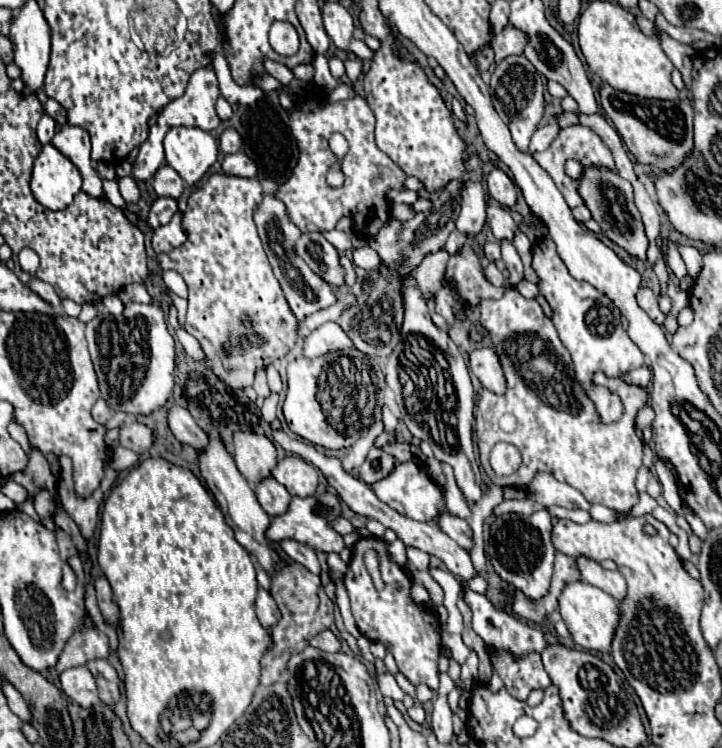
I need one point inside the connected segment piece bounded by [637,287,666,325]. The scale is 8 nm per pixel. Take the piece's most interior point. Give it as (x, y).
(647, 300)

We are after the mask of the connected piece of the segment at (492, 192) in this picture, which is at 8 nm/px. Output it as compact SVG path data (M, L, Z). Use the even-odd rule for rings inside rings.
M493 169L487 175L487 191L489 197L495 199L505 209L511 209L517 201L517 187L501 169Z

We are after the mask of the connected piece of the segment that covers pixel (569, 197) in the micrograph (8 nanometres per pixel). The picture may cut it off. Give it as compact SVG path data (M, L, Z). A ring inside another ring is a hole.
M571 125L571 127L561 129L559 135L555 137L555 141L551 143L551 147L545 149L545 151L541 151L541 153L533 153L533 157L535 157L535 161L551 175L551 179L555 181L557 189L563 193L563 197L565 197L565 201L567 201L567 205L569 205L571 209L577 207L577 205L581 205L583 199L581 199L581 195L577 193L577 181L569 179L569 177L565 175L565 171L563 171L563 163L565 163L569 157L579 159L583 165L601 165L601 167L615 169L611 151L603 145L603 141L599 139L599 135L597 135L595 131L591 131L589 127L583 127L583 125Z

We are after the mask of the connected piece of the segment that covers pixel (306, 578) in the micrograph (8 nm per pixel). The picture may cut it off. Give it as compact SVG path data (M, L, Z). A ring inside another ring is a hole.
M285 563L279 571L271 575L271 595L281 611L281 619L277 625L271 627L273 647L261 659L263 685L271 685L273 681L277 681L281 669L287 667L289 657L301 653L309 645L311 637L315 637L323 629L329 629L329 625L333 623L335 609L335 603L323 593L321 579L309 569L305 569L301 563Z

